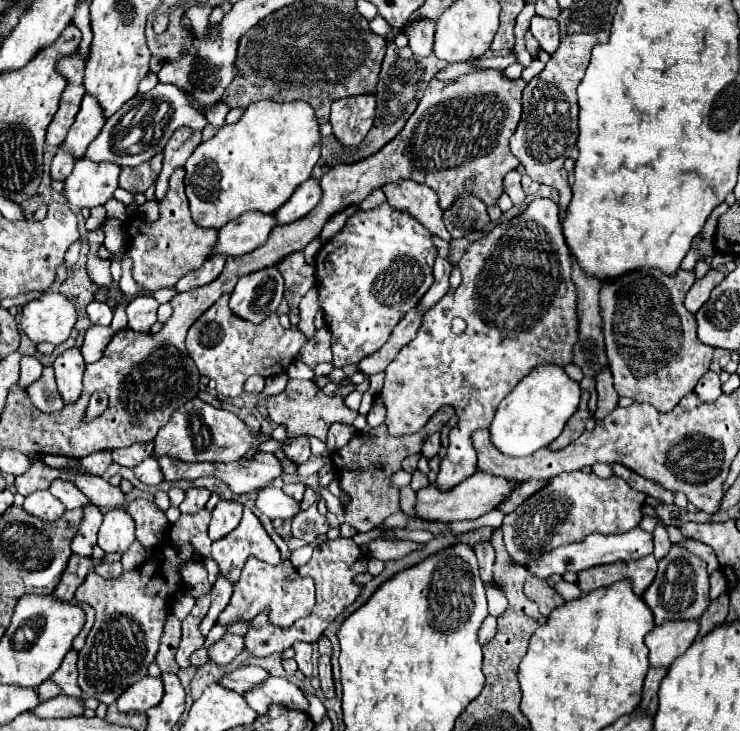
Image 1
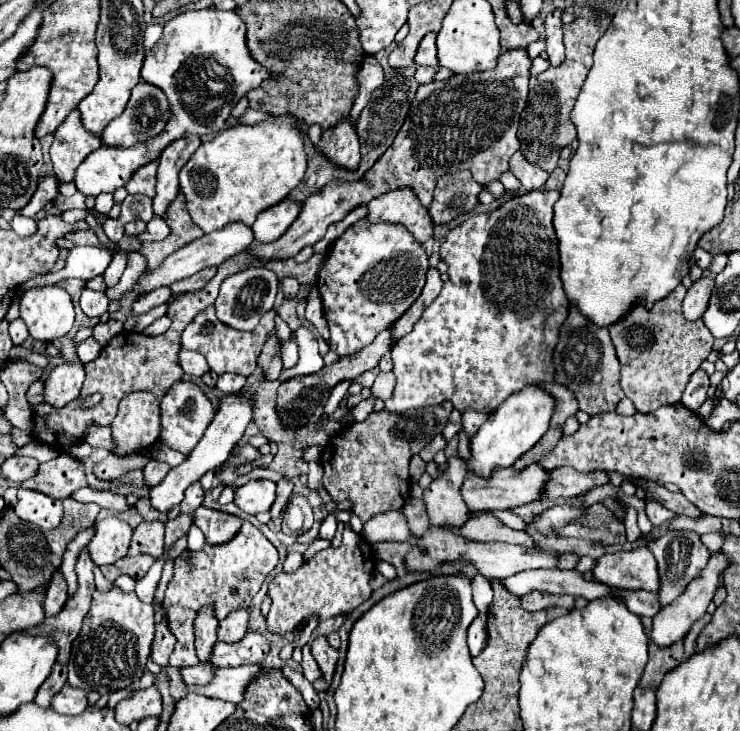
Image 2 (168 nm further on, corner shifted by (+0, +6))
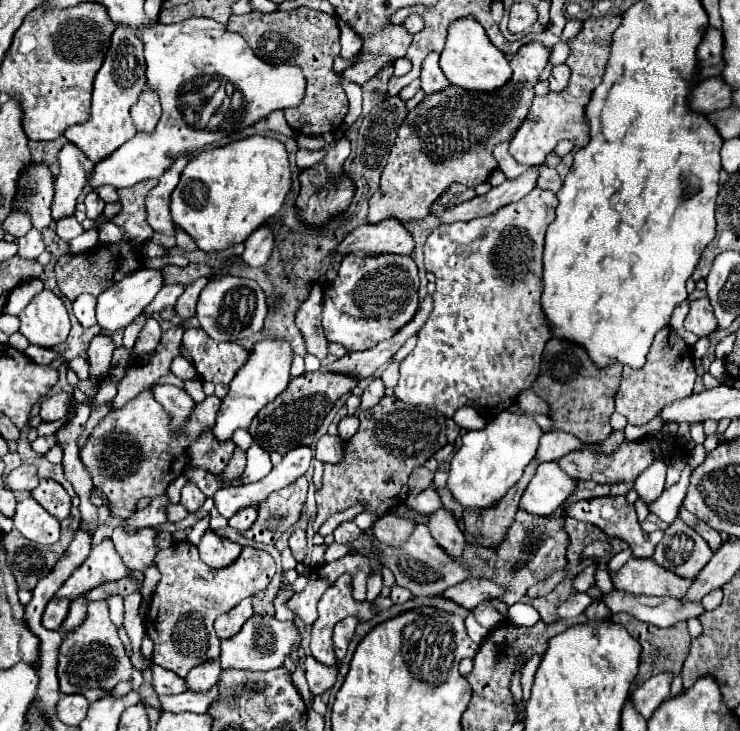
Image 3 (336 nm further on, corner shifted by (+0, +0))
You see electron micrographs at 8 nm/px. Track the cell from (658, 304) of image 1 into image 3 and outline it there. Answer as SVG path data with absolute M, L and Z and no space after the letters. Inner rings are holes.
M665 327L655 335L651 351L647 355L647 363L639 371L631 371L629 367L623 369L621 387L615 395L615 411L627 417L631 425L645 425L649 423L667 403L683 399L691 395L695 383L695 369L691 359L691 349L677 337L671 327Z

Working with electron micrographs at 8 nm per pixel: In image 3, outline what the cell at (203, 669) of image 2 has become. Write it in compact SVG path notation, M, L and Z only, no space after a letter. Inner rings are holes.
M153 665L153 689L157 695L169 695L169 693L183 693L185 691L185 679L179 679L179 675Z

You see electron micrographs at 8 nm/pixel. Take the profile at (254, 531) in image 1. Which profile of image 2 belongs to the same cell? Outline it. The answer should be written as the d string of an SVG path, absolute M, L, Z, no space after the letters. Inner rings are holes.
M243 521L241 531L223 545L205 545L201 551L191 553L191 561L185 563L183 559L175 559L173 579L165 591L165 607L169 617L169 629L175 633L177 643L169 657L169 665L173 667L189 667L197 665L195 653L195 635L193 635L193 619L201 605L215 605L215 613L219 619L225 619L227 613L239 607L249 607L251 599L261 589L265 577L275 569L279 561L279 553L273 543L249 521ZM257 585L257 589L249 589Z

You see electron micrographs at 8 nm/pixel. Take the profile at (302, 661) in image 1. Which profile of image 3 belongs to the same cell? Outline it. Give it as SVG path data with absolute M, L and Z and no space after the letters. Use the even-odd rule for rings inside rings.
M311 655L305 659L305 675L307 675L307 683L313 695L321 695L327 689L333 687L335 679L337 679L337 667L327 667L323 663L319 663L317 659L313 659Z

